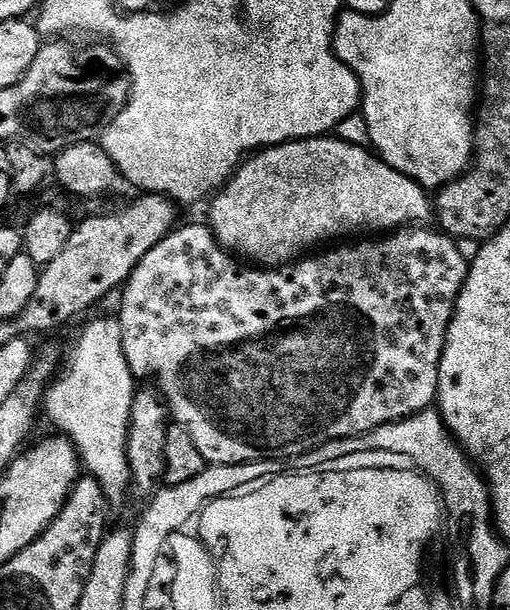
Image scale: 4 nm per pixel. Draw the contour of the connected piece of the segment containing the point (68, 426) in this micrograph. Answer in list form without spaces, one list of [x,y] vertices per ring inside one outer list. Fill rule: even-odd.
[[[120,319],[91,321],[78,334],[69,352],[69,365],[63,372],[64,368],[46,391],[44,415],[49,415],[55,429],[73,441],[84,471],[103,486],[107,499],[117,502],[124,498],[125,488],[127,492],[131,484],[127,441],[135,395],[135,377],[123,350]]]

